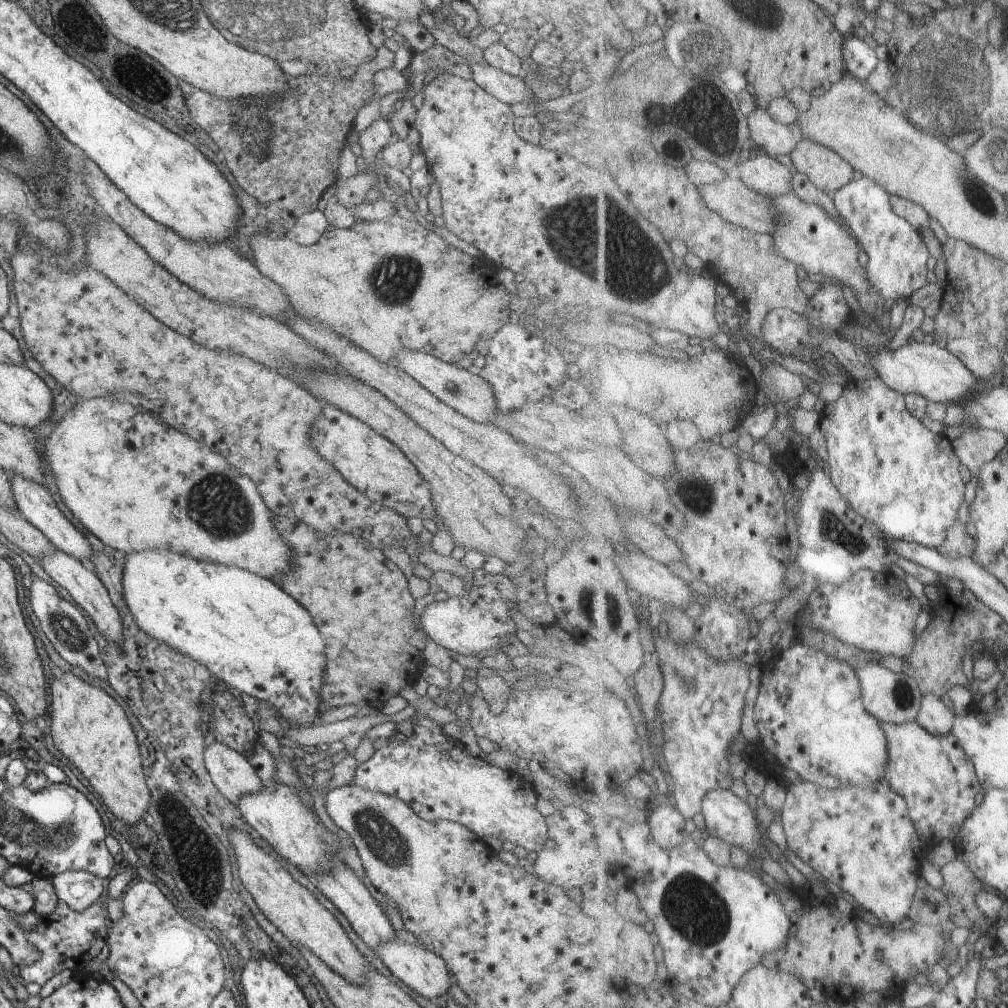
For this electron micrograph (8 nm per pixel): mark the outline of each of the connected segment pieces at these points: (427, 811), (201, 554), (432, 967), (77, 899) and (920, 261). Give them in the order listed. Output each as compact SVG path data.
M414 714L414 716L410 717L406 721L395 720L395 726L396 732L390 738L390 742L387 742L383 748L380 748L380 750L376 750L369 760L366 760L366 762L358 765L356 776L353 781L354 784L367 790L377 791L386 795L397 797L399 800L402 800L402 803L405 803L421 820L430 823L454 821L455 823L459 823L462 827L465 827L467 830L470 830L478 839L483 840L485 836L495 836L502 842L508 840L516 846L521 846L528 852L538 852L543 848L543 845L547 840L547 820L542 817L542 814L540 814L538 810L536 810L537 792L536 787L532 784L532 782L523 780L516 773L501 770L500 768L491 766L488 762L485 762L480 758L470 756L461 744L454 741L444 733L444 725L440 726L438 722L434 722L434 720L426 718L426 716L418 717Z
M82 397L80 404L72 406L63 420L60 420L55 426L54 431L46 439L45 446L41 447L42 454L48 461L48 466L56 479L56 486L64 505L72 511L72 516L86 527L86 531L96 536L103 544L111 548L120 550L122 553L140 553L141 551L151 549L164 549L192 556L197 560L214 560L222 564L232 564L232 566L245 569L260 577L272 578L278 572L285 571L290 567L289 545L282 540L282 536L277 532L274 524L275 515L267 508L260 494L257 492L256 484L248 476L239 474L219 453L212 452L206 444L196 440L190 440L188 436L182 436L182 446L166 446L168 438L168 424L157 420L148 410L141 407L136 408L132 404L124 404L124 401L116 401L108 397Z
M396 936L394 939L379 945L375 954L391 974L422 997L441 1003L441 999L448 995L450 987L449 970L441 956L436 955L430 948L426 949L419 944L408 944L408 942L402 940L402 937L398 938Z
M70 870L50 880L59 902L77 912L87 910L104 890L102 879L82 870Z
M864 176L842 188L833 197L844 222L850 226L869 256L867 270L870 281L886 299L903 298L910 301L916 292L929 284L930 260L933 257L930 246L920 230L896 212L893 195L884 185Z

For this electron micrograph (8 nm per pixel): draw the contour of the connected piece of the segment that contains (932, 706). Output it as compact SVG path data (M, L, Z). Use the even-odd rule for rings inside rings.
M938 692L925 696L919 722L925 730L937 735L951 734L957 720L958 712L952 710Z

